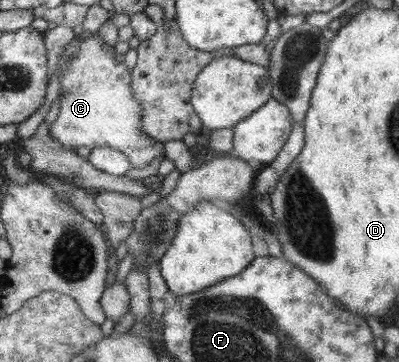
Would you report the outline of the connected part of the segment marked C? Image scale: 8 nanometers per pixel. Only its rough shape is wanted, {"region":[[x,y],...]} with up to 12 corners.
{"region":[[96,33],[60,55],[51,137],[119,149],[135,174],[164,154],[132,73]]}

